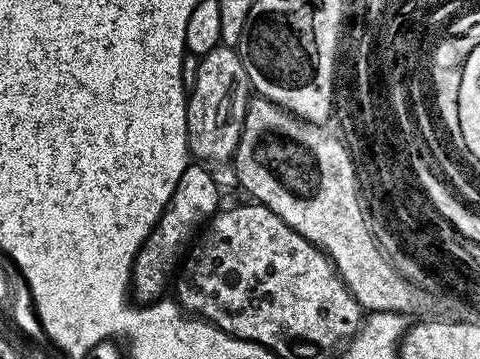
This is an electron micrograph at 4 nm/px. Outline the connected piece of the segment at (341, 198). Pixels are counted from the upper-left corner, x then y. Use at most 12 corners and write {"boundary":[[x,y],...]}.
{"boundary":[[250,99],[237,180],[329,257],[366,313],[414,285],[327,129]]}

